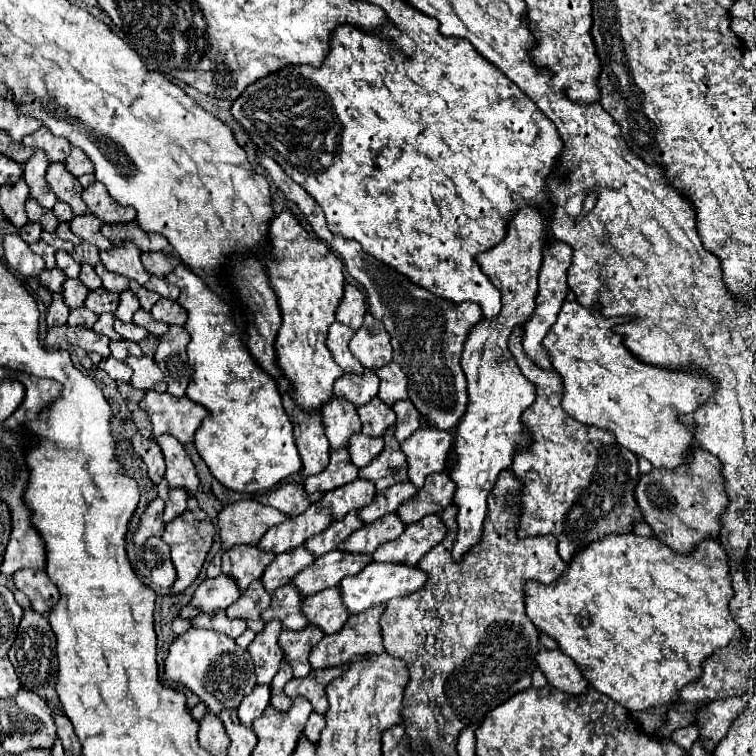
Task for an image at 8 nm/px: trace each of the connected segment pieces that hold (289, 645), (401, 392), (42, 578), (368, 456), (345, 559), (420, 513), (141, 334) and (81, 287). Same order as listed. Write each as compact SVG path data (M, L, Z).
M307 626L305 630L291 632L283 630L279 636L279 646L283 650L283 658L293 668L293 678L305 678L311 672L309 666L309 652L313 646L323 638L323 632L315 626Z
M389 362L387 366L383 366L383 368L375 370L375 372L381 378L381 386L379 386L377 396L387 406L393 406L395 402L407 398L407 376L395 362Z
M31 568L17 570L13 574L13 582L21 592L25 592L31 598L35 612L47 616L49 610L53 610L53 604L57 604L59 598L57 586L53 586L45 570L31 570Z
M353 434L349 440L349 454L357 468L367 466L383 450L383 438L369 438L365 434Z
M333 550L315 558L315 562L309 568L301 570L291 582L301 598L309 598L321 590L335 588L341 582L341 578L357 574L371 560L373 558L363 558L357 554L345 554L341 550Z
M429 474L425 486L401 508L397 516L403 524L413 524L425 518L427 514L441 514L453 500L455 482L447 474Z
M115 320L115 330L125 338L125 340L131 340L131 342L141 342L145 336L147 336L147 330L137 326L137 324L121 324L119 320Z
M69 278L65 280L65 284L63 284L63 300L71 310L81 308L87 296L89 296L89 290L85 288L85 284L81 280L69 280Z

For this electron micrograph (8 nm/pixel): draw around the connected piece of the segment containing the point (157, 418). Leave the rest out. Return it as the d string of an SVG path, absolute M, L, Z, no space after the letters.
M155 390L145 392L145 398L139 402L139 406L153 422L153 438L171 434L183 444L193 442L197 428L209 414L205 406L195 404L189 398L173 398L167 392L159 394Z

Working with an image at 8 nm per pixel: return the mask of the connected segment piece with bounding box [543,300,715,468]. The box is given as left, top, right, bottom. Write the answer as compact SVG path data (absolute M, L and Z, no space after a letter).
M577 300L565 302L557 322L551 326L543 340L543 348L549 352L553 368L563 378L563 410L589 426L611 430L617 436L617 442L631 450L633 454L647 458L655 468L675 468L683 462L685 454L693 446L693 430L683 426L677 416L689 414L701 406L715 390L713 384L695 372L667 370L667 374L653 374L651 366L645 366L625 348L621 334L615 334L613 328L631 320L631 317L605 318L601 310L585 310Z

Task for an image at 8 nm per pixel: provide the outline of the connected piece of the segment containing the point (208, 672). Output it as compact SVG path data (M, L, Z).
M191 628L183 636L175 638L165 660L165 680L189 688L207 706L207 712L215 716L219 716L221 710L237 708L241 704L241 698L245 698L245 694L253 690L255 686L253 670L255 666L251 662L249 652L239 648L233 638L219 634L215 630L199 628Z

